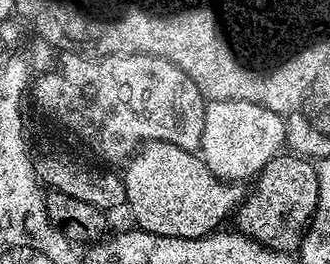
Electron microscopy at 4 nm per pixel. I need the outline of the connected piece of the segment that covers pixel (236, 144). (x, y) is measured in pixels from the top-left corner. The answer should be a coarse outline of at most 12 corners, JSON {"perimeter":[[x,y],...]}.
{"perimeter":[[244,100],[203,109],[204,166],[243,182],[243,140],[265,146],[284,122]]}

